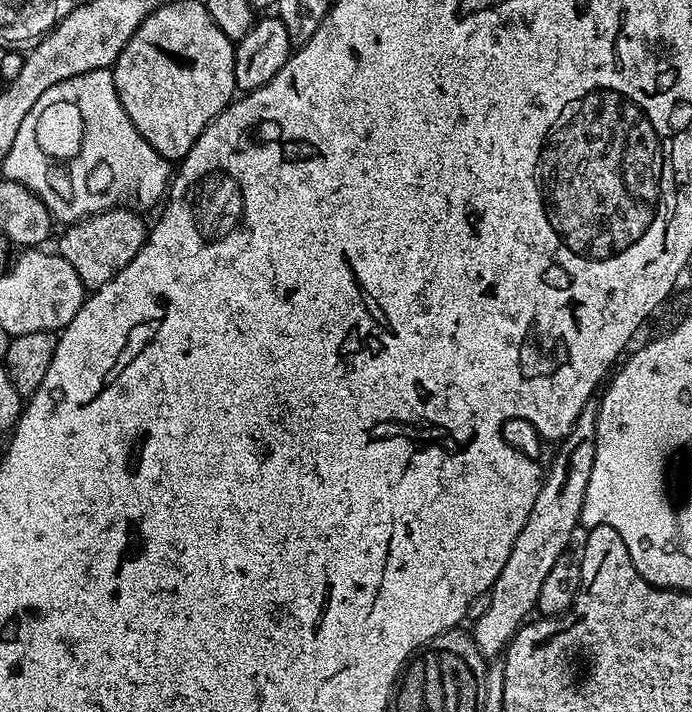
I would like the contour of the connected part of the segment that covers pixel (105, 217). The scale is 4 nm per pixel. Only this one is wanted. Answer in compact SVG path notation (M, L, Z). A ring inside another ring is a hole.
M117 206L109 212L99 212L93 216L85 216L75 224L67 225L60 236L58 254L78 270L78 278L82 278L85 289L101 288L106 282L127 266L136 257L138 250L144 245L146 223L139 216L139 211L128 206Z

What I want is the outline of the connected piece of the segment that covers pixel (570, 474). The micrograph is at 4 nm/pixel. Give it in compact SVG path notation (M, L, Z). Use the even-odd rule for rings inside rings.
M595 399L588 400L570 434L563 436L555 445L557 448L552 456L552 465L543 473L540 493L538 498L534 498L526 526L522 526L522 534L514 538L510 558L506 558L502 574L498 574L492 583L484 613L477 618L476 625L471 625L474 642L485 658L499 657L511 644L517 630L533 615L531 612L536 608L538 590L542 590L546 574L550 574L554 562L558 562L558 558L569 551L568 543L576 528L581 527L580 515L586 498L586 486L590 486L590 470L594 466L596 453L597 407Z

